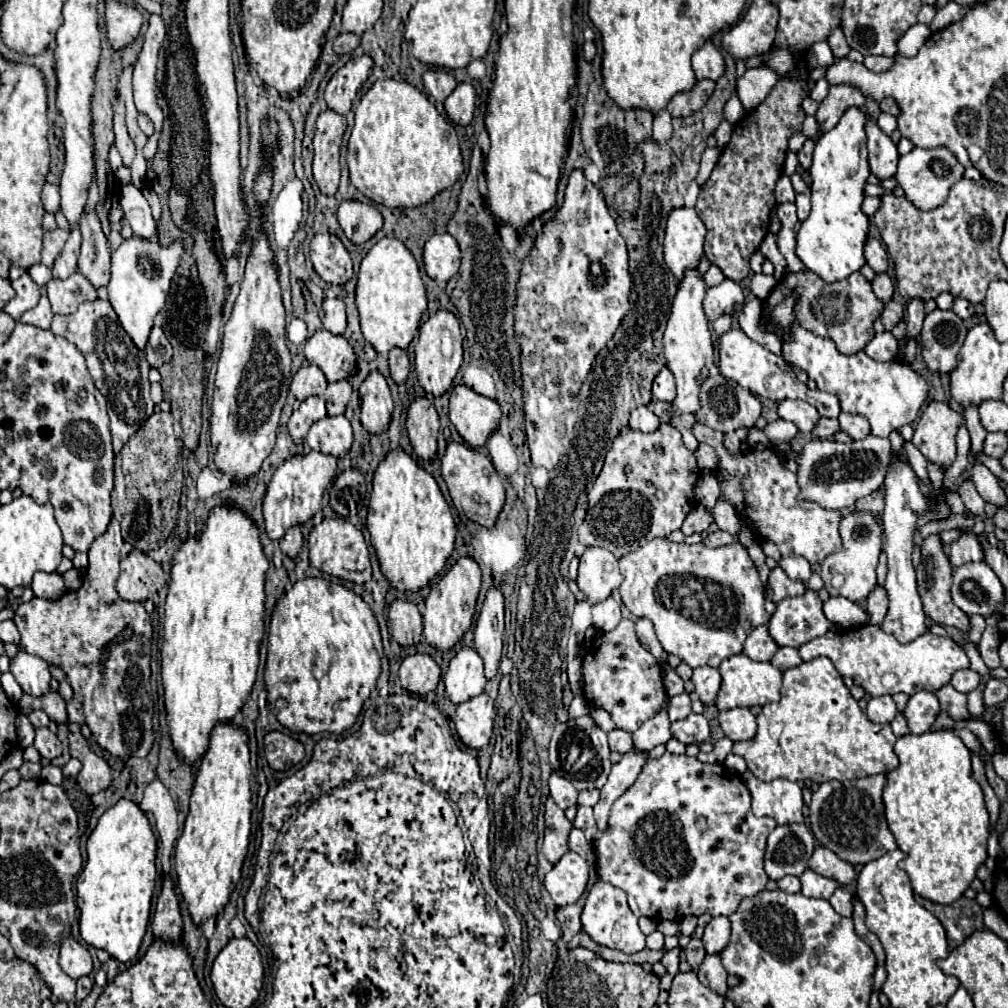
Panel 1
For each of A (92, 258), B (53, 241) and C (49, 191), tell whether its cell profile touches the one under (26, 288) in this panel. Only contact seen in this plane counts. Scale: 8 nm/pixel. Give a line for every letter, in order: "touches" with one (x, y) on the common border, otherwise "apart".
A: apart
B: apart
C: apart

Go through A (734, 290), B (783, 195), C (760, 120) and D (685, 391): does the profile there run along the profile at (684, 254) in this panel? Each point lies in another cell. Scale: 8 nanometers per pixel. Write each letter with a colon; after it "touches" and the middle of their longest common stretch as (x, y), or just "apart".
A: apart
B: apart
C: touches (705, 228)
D: touches (685, 271)

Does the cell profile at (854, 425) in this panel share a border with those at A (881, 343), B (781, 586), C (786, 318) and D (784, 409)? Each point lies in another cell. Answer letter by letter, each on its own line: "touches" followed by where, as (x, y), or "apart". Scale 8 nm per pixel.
A: apart
B: apart
C: touches (861, 416)
D: apart

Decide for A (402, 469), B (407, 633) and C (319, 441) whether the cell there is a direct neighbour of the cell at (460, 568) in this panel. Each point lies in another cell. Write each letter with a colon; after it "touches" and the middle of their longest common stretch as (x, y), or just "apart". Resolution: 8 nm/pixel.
A: touches (438, 576)
B: touches (422, 624)
C: apart

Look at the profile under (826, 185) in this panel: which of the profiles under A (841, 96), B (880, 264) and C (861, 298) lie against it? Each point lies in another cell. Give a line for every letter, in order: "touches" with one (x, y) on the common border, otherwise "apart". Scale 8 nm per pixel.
A: touches (841, 117)
B: touches (863, 248)
C: touches (831, 282)

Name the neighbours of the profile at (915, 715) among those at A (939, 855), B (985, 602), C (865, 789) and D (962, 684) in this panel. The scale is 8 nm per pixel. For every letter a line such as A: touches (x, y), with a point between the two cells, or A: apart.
A: touches (920, 734)
B: apart
C: apart
D: apart

